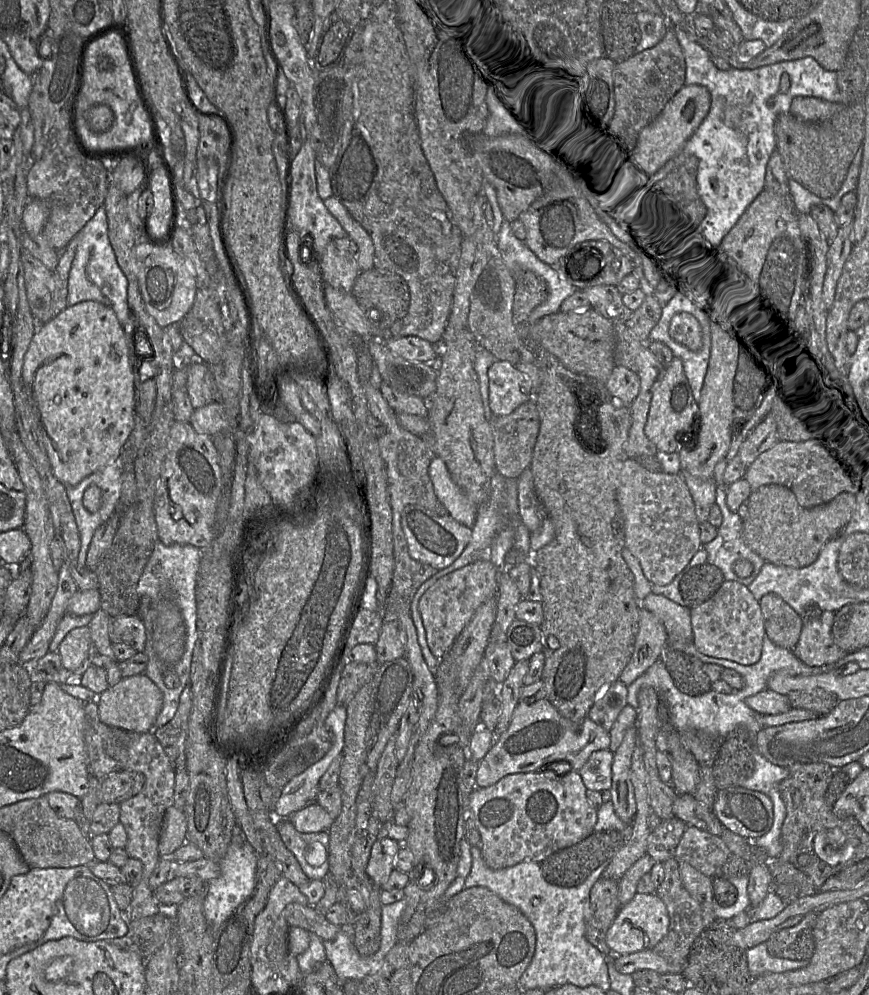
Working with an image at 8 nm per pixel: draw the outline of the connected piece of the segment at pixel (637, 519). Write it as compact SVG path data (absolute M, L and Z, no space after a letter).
M627 458L619 477L617 501L625 522L625 545L638 558L644 575L653 585L668 585L702 547L694 501L683 477L680 474L650 471L637 460Z

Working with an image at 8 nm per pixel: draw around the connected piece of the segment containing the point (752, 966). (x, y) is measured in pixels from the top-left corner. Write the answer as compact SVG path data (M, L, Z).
M765 942L758 944L745 951L748 970L752 978L761 976L767 973L782 973L793 971L805 967L809 961L794 961L789 959L773 957L768 953L767 945Z

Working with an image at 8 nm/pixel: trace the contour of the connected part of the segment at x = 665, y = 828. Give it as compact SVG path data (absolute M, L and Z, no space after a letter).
M675 816L663 820L649 835L647 854L660 863L674 857L686 828L687 824Z

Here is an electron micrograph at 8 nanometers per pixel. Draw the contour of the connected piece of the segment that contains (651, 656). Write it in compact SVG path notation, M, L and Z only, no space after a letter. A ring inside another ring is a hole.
M641 606L634 652L619 680L631 685L659 660L667 649L667 633L661 620Z

